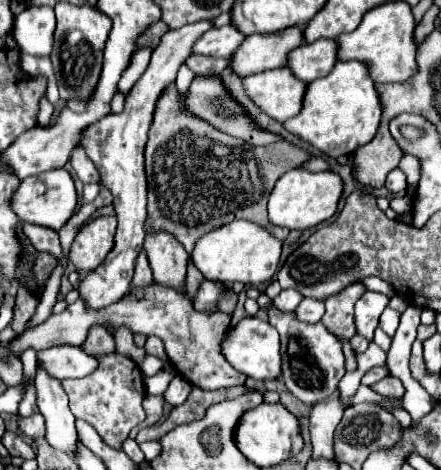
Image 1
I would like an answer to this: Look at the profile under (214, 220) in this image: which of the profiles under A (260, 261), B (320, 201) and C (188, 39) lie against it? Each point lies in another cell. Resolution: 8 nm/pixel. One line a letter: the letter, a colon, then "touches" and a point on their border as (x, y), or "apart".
A: touches (240, 219)
B: touches (268, 200)
C: touches (143, 157)

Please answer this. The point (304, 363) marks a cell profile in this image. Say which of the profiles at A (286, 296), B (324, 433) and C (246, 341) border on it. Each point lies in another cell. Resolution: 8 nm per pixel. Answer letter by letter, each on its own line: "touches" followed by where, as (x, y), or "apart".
A: touches (282, 310)
B: touches (322, 400)
C: touches (279, 346)

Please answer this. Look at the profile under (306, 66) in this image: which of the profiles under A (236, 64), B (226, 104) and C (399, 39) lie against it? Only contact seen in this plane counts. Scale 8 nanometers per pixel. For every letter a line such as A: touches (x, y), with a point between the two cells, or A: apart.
A: touches (290, 51)
B: apart
C: touches (336, 50)

